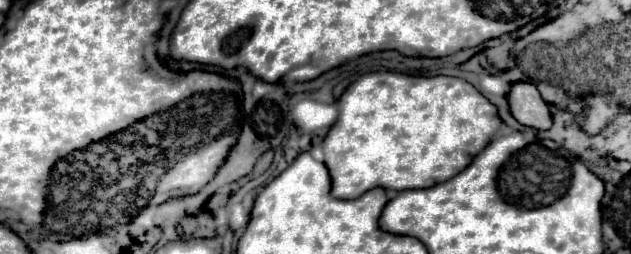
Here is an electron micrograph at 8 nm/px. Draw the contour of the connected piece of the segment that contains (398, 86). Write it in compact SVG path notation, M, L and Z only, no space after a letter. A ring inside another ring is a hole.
M400 72L364 74L354 84L350 84L348 90L342 94L340 106L338 106L338 120L330 128L330 132L324 140L324 164L328 166L330 176L332 176L332 196L334 198L360 198L364 192L368 192L376 186L382 186L386 190L410 190L410 188L430 188L440 182L446 182L448 178L454 178L456 174L460 174L460 170L464 170L464 166L468 166L468 162L472 162L472 158L476 158L476 154L480 154L480 150L484 150L484 146L488 146L492 136L502 126L504 126L504 122L498 116L498 108L488 98L484 98L470 82L466 82L462 78L452 78L452 76L424 78L424 76L408 76L408 74L400 74Z

